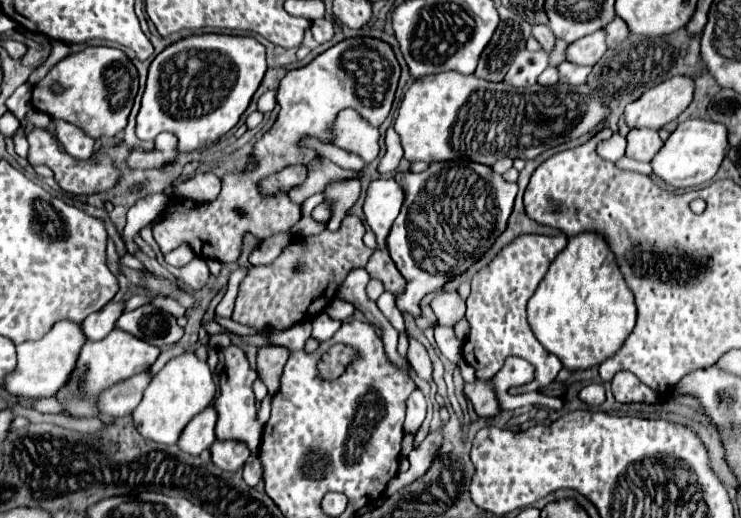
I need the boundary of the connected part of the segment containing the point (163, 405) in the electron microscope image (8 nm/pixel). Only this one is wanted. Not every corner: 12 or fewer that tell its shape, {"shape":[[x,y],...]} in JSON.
{"shape":[[194,351],[152,377],[132,413],[138,433],[176,445],[216,397]]}

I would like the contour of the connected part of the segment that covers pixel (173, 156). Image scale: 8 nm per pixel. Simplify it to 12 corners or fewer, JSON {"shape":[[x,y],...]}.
{"shape":[[160,133],[152,151],[130,152],[130,169],[162,169],[176,163],[172,133]]}

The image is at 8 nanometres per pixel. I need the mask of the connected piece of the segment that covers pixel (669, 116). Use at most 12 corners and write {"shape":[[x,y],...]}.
{"shape":[[670,77],[624,115],[634,127],[660,129],[694,99],[694,79]]}

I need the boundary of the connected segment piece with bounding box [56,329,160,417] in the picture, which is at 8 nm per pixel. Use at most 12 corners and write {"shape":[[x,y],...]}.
{"shape":[[114,329],[88,341],[56,399],[96,417],[100,391],[146,371],[160,349]]}

